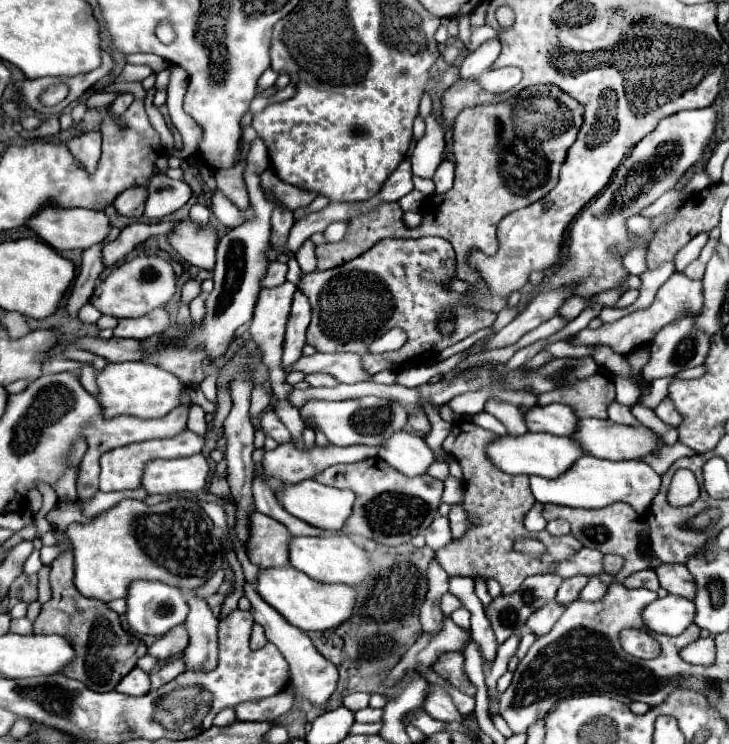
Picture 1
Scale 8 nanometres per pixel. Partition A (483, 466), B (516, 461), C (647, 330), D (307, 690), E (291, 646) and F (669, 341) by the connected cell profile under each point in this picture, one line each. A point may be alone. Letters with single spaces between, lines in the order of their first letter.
A
B
C
D E
F

